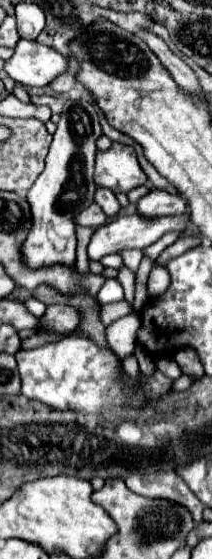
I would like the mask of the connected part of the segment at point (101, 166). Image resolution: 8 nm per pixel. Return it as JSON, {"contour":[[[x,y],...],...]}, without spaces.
{"contour":[[[113,141],[107,151],[97,149],[95,157],[95,185],[111,189],[113,193],[129,193],[131,189],[145,185],[147,175],[143,173],[137,153],[131,145]]]}

